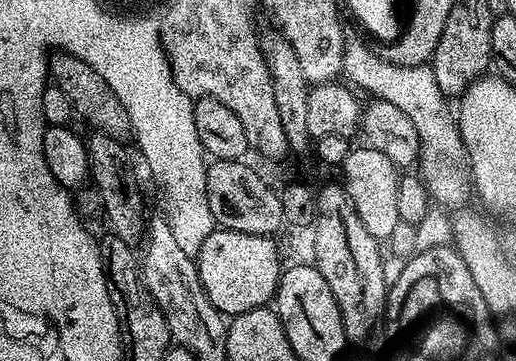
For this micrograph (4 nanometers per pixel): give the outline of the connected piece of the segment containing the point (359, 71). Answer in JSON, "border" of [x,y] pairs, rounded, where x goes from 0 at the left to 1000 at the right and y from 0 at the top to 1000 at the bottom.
{"border":[[[676,108],[667,125],[663,199],[680,235],[702,255],[703,249],[713,255],[721,271],[748,277],[748,288],[764,288],[764,299],[771,299],[781,316],[795,321],[802,355],[810,355],[818,418],[810,440],[810,479],[822,496],[822,507],[829,512],[829,535],[837,540],[839,551],[849,554],[853,576],[839,576],[826,598],[826,609],[818,609],[804,626],[806,690],[808,695],[839,693],[845,681],[870,679],[878,662],[878,645],[864,579],[870,565],[876,565],[876,554],[909,551],[919,521],[917,465],[911,454],[909,421],[893,388],[882,307],[878,296],[876,305],[872,299],[870,263],[860,260],[853,247],[835,180],[828,175],[802,183],[764,180],[760,172],[748,169],[746,161],[729,155],[727,141],[717,127],[711,130],[702,114]]]}

